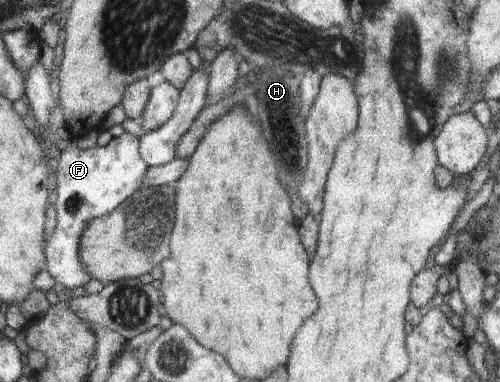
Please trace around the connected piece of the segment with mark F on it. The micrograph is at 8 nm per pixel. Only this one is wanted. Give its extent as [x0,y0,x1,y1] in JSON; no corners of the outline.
[45,131,147,290]

